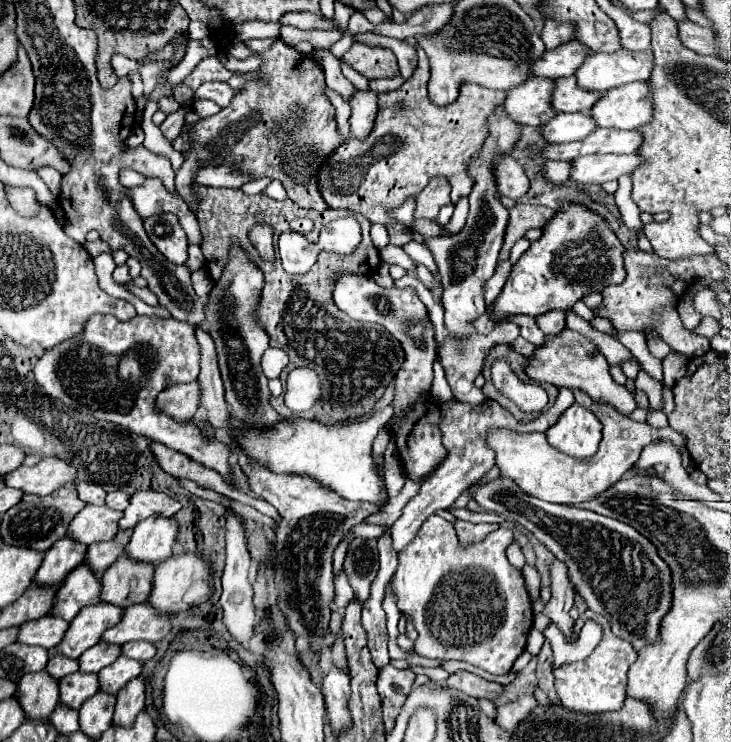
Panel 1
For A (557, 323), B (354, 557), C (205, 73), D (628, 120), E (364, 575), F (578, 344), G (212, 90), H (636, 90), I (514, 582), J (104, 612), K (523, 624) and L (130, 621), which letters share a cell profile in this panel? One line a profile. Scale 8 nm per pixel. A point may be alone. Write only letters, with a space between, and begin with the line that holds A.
A
B E
C
D H
F
G
I K
J
L

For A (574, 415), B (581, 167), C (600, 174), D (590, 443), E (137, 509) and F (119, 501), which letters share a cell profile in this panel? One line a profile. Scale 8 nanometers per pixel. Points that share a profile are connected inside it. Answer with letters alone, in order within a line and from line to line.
A D
B C
E
F

